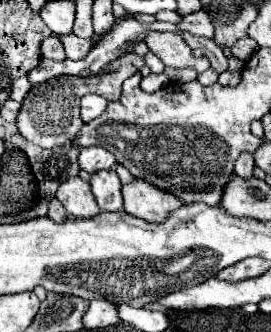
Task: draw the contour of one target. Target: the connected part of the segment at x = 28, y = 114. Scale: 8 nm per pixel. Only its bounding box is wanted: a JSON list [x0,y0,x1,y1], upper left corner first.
[17,65,137,149]

